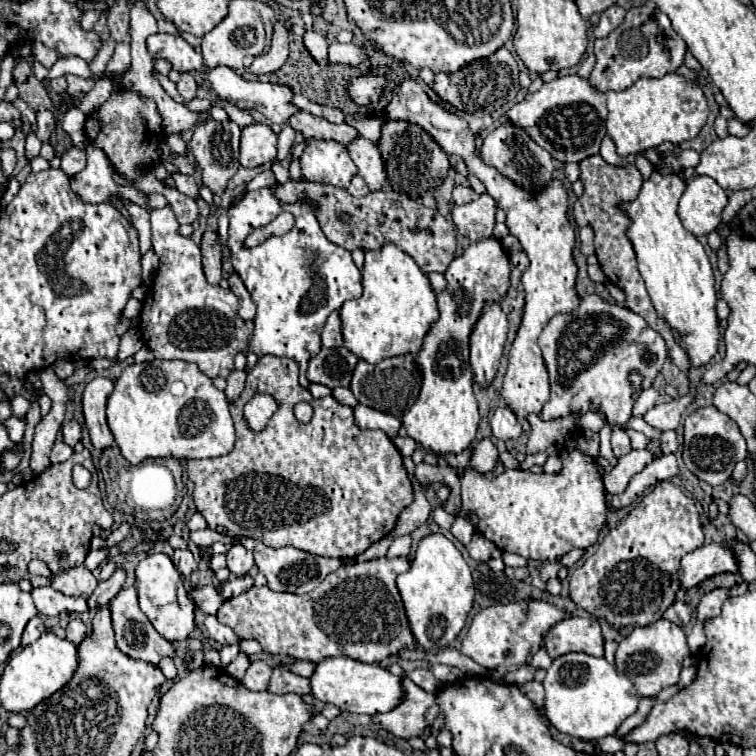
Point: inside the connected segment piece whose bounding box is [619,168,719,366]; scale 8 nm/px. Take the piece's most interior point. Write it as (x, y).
(676, 269)

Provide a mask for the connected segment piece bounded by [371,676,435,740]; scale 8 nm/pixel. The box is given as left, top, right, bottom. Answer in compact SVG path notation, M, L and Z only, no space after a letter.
M409 676L403 678L403 698L397 708L385 714L375 714L371 716L375 724L385 728L397 738L411 738L411 736L421 736L427 722L425 722L425 712L431 704L435 704L433 694L425 692L419 688Z

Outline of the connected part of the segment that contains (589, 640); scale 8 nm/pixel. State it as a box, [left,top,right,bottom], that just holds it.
[545,618,603,658]

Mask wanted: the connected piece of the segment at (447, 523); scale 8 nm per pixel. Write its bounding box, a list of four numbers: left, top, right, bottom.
[433,508,455,528]

